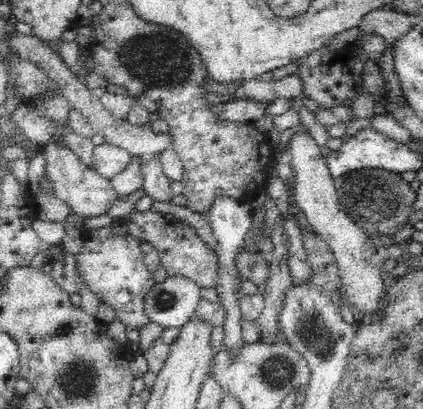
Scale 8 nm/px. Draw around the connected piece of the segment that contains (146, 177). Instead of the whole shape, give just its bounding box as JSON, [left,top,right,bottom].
[142,156,174,203]

